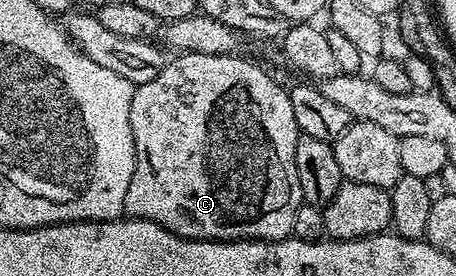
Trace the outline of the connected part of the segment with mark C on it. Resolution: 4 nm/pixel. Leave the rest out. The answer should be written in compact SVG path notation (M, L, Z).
M184 52L167 59L164 70L160 70L160 74L156 74L156 78L152 78L152 82L144 82L135 87L132 94L132 102L130 103L130 121L132 122L132 138L136 146L136 166L132 174L132 182L128 182L128 194L124 194L124 212L127 217L135 220L151 220L160 226L164 226L172 234L183 236L189 240L284 240L293 233L294 223L296 222L296 210L304 201L302 199L302 191L300 190L300 178L296 174L296 142L300 133L296 126L296 114L292 114L290 93L285 87L282 89L264 69L257 68L252 61L241 60L240 57L241 55L238 54L233 56L217 56L216 54Z

